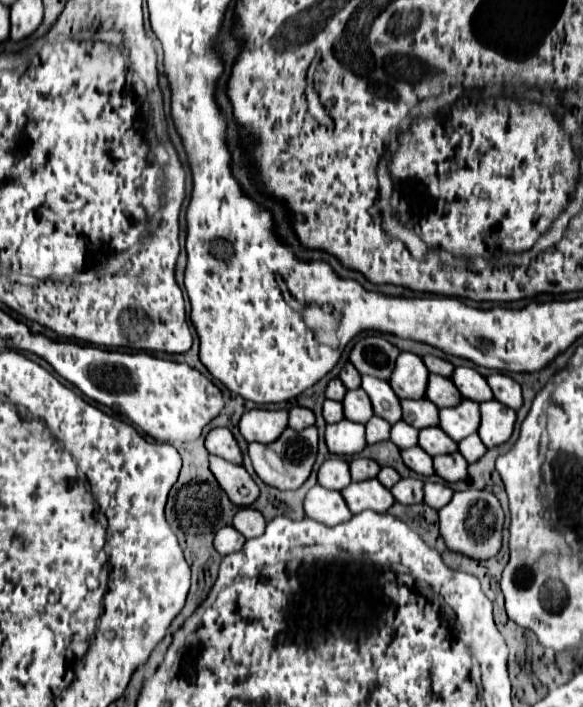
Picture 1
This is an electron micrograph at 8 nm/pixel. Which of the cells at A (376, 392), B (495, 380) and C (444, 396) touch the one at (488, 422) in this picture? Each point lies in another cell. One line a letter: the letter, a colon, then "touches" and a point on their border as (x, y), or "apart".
A: apart
B: touches (504, 404)
C: apart

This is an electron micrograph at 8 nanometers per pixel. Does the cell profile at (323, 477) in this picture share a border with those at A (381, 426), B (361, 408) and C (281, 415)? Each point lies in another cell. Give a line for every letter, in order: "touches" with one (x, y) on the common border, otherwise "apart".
A: apart
B: apart
C: apart

